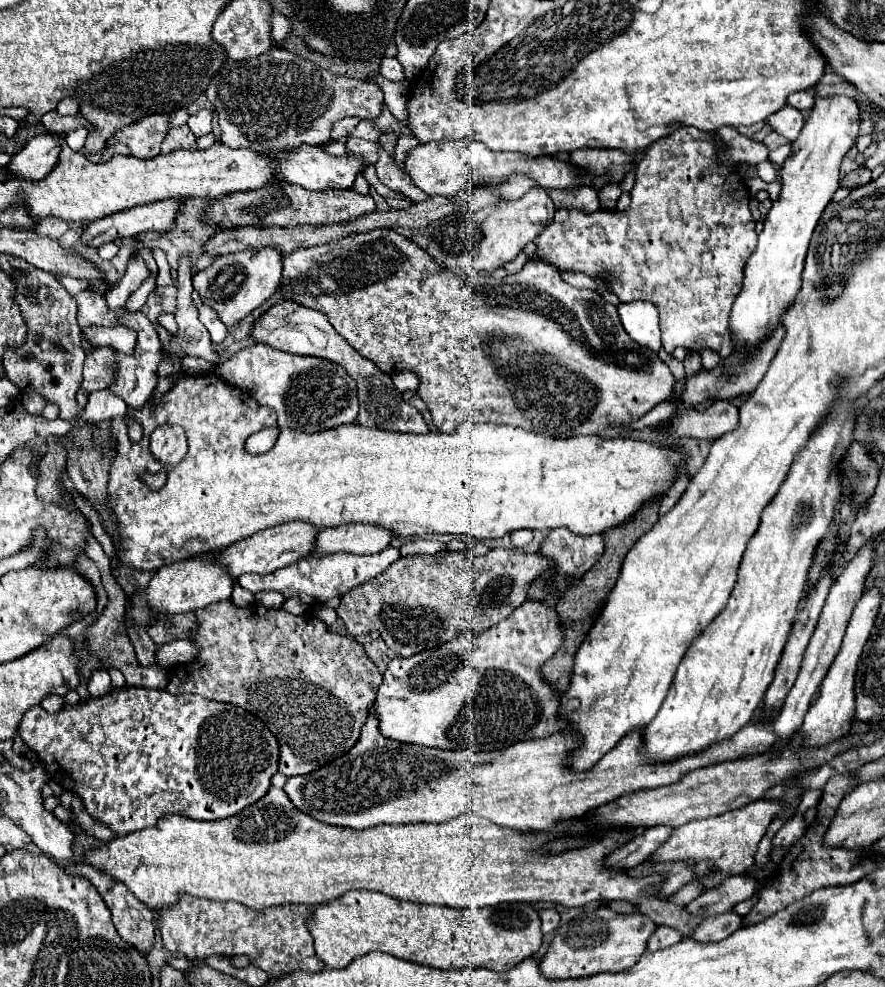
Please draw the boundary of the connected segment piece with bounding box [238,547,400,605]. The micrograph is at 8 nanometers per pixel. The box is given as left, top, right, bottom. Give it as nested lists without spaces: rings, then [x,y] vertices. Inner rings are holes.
[[[386,547],[382,553],[376,555],[352,555],[352,553],[336,553],[336,555],[326,555],[326,557],[306,557],[300,559],[288,567],[282,567],[274,573],[268,575],[242,575],[238,583],[248,589],[250,593],[258,591],[278,591],[286,599],[296,597],[302,599],[304,603],[326,603],[326,599],[332,597],[342,597],[350,589],[374,579],[380,575],[386,567],[390,567],[396,559],[400,557],[400,551],[394,547]]]

